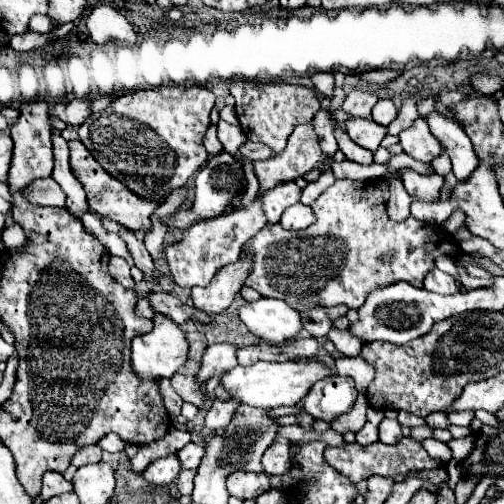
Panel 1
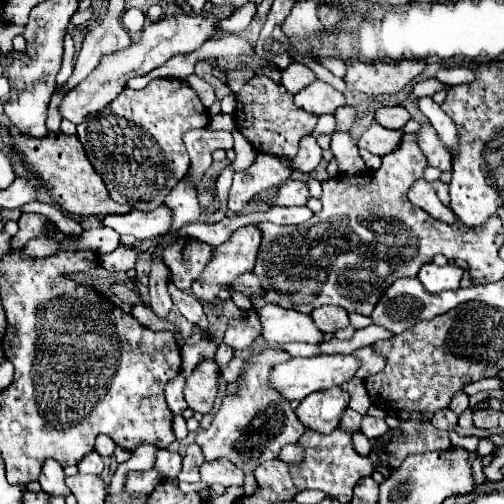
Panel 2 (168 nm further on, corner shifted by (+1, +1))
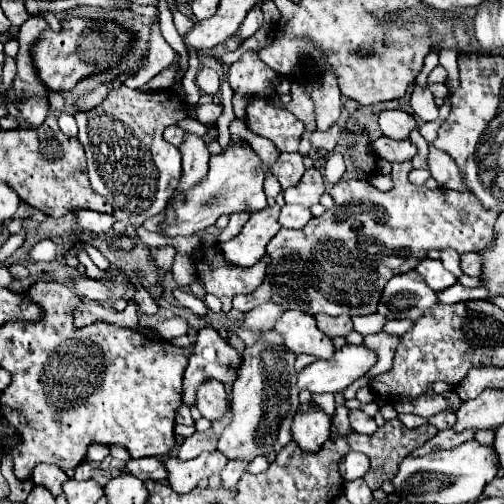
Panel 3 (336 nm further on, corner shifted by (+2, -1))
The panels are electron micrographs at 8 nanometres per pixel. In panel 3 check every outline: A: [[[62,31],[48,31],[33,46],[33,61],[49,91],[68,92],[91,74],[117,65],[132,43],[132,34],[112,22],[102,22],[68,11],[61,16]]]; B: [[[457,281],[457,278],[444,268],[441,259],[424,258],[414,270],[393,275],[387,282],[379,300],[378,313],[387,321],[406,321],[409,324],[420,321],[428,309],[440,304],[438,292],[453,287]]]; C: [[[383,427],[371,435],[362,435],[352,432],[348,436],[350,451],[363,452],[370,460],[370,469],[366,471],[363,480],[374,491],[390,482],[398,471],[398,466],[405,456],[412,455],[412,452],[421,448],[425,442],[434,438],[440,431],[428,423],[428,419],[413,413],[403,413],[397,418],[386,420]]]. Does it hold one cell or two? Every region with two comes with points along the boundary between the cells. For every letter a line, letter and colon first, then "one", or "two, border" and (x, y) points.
A: one
B: two, border (416, 269), (416, 272), (422, 279), (437, 293)
C: two, border (399, 417), (409, 427), (417, 427), (428, 423)

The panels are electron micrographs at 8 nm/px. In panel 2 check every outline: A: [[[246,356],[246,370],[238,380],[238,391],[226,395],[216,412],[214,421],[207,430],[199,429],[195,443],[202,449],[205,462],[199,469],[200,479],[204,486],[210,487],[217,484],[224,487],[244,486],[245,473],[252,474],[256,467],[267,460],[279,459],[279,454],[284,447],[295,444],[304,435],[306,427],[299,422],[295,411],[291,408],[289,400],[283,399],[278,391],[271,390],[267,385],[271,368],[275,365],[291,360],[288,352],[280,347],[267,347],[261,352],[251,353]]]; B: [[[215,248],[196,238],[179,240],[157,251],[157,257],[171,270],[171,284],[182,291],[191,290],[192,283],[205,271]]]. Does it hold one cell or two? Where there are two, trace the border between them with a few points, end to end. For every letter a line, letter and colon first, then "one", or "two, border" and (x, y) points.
A: two, border (205, 461), (221, 457), (227, 458), (244, 473)
B: one

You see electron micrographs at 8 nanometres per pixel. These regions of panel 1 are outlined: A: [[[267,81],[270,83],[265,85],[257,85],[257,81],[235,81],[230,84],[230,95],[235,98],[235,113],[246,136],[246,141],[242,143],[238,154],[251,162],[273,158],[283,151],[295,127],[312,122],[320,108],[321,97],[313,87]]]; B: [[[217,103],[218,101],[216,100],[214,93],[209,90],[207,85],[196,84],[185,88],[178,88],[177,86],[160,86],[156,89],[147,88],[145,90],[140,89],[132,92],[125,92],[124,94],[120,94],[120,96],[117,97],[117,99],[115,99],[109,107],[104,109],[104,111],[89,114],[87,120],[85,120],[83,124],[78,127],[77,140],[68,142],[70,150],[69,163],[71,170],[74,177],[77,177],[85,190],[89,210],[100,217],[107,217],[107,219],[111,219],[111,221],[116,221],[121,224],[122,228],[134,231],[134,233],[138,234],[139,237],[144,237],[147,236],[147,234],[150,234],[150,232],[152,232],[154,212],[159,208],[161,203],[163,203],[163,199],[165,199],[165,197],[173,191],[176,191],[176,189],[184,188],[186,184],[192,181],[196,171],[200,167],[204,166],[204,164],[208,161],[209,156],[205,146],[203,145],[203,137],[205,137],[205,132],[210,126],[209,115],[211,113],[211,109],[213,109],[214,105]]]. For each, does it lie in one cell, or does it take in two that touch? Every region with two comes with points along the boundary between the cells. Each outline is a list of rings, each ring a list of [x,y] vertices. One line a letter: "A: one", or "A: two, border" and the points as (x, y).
A: two, border (246, 140), (264, 142), (276, 153)
B: two, border (78, 137), (90, 154), (109, 173), (118, 178), (133, 192), (151, 199), (162, 199)

